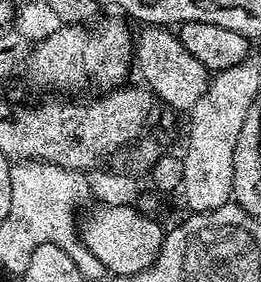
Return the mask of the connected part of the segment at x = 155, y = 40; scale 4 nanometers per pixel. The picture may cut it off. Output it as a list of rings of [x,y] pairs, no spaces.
[[[143,26],[137,32],[133,42],[133,62],[142,77],[141,81],[149,88],[157,98],[168,108],[181,109],[187,111],[192,109],[194,103],[203,95],[210,80],[210,71],[202,67],[202,63],[191,55],[190,51],[183,47],[179,36],[165,26]]]

